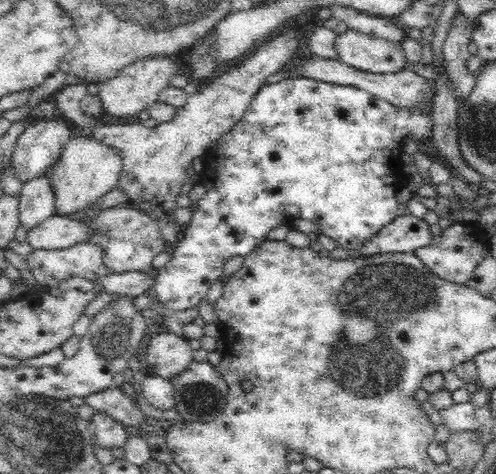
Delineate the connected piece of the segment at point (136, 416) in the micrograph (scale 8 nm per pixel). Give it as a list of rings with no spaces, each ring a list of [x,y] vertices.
[[[110,386],[102,392],[85,397],[85,404],[92,406],[96,412],[108,414],[124,426],[137,426],[145,422],[145,415],[132,399],[119,387]]]

